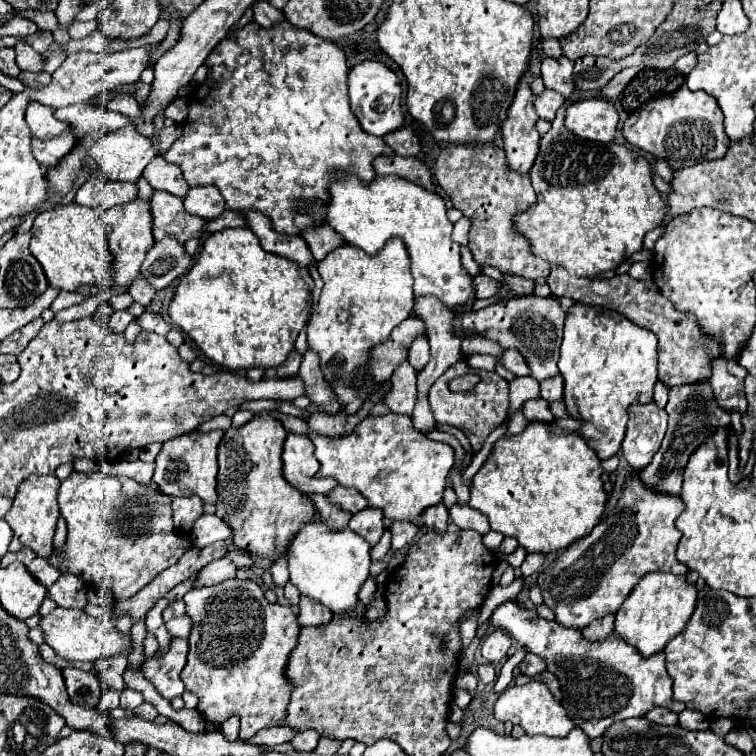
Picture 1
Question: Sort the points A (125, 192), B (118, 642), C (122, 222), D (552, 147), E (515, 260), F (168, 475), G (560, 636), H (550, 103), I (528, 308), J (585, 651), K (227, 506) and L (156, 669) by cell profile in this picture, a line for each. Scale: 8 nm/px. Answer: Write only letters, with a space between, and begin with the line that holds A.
A
B
C
D
E
F
G J
H
I
K
L

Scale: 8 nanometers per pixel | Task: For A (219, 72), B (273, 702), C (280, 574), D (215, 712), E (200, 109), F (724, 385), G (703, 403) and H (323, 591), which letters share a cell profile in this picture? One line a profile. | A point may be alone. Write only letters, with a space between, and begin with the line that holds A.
A E
B D
C
F
G
H

